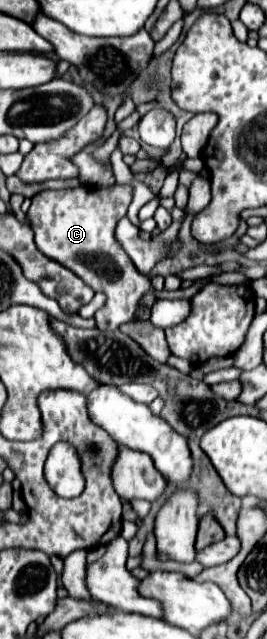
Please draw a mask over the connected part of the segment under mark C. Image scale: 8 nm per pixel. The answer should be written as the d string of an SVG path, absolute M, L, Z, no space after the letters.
M130 185L42 191L32 197L32 205L26 213L36 247L46 257L74 271L94 291L106 293L106 305L94 315L100 331L116 331L120 325L132 321L138 301L152 289L150 279L136 271L132 259L114 237L116 225L126 215L130 201Z

